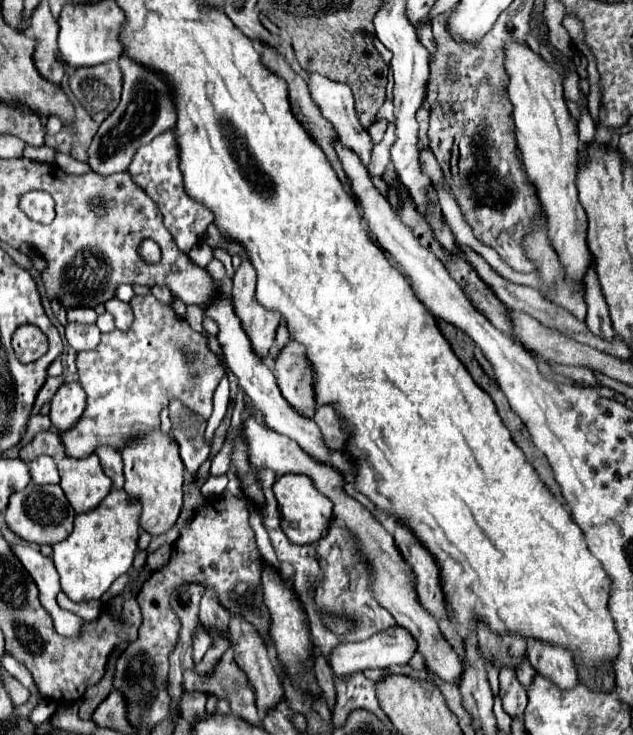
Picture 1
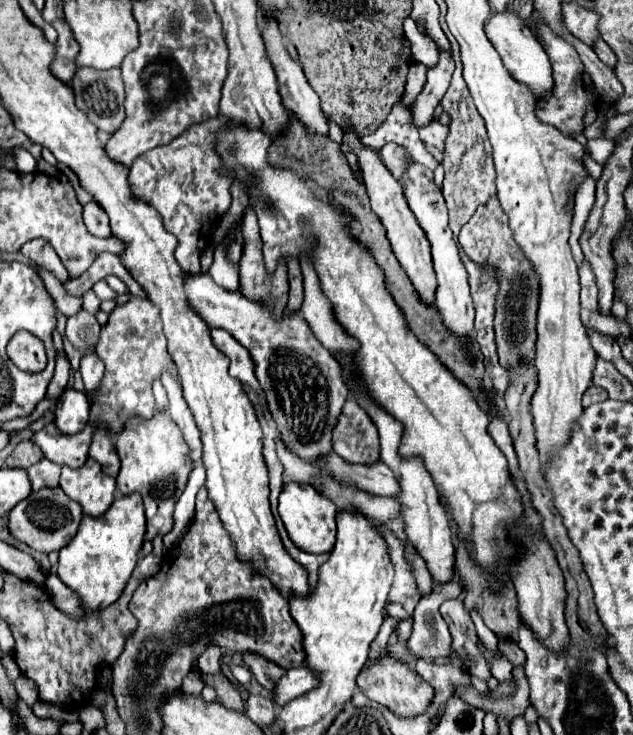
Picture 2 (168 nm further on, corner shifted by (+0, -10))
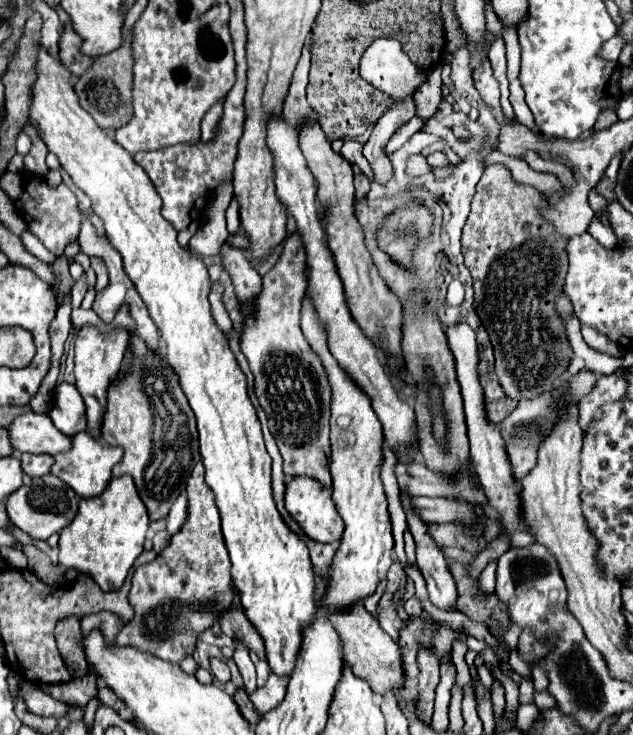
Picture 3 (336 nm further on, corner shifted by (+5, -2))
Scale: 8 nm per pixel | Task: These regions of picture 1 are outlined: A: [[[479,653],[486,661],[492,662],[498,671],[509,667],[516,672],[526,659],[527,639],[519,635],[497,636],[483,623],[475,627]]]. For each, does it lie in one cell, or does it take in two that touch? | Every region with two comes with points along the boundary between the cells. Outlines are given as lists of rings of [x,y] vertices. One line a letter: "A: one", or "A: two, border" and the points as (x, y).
A: one

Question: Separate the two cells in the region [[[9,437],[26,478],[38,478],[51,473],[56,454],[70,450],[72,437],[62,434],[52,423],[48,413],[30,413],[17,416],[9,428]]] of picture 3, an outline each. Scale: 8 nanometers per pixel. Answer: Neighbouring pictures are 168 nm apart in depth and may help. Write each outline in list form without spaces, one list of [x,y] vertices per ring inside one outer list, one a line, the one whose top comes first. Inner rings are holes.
[[[48,413],[17,416],[9,428],[9,437],[16,454],[56,454],[70,450],[72,437],[62,434],[52,423]]]
[[[18,454],[26,478],[38,478],[51,473],[54,457],[49,454]]]

